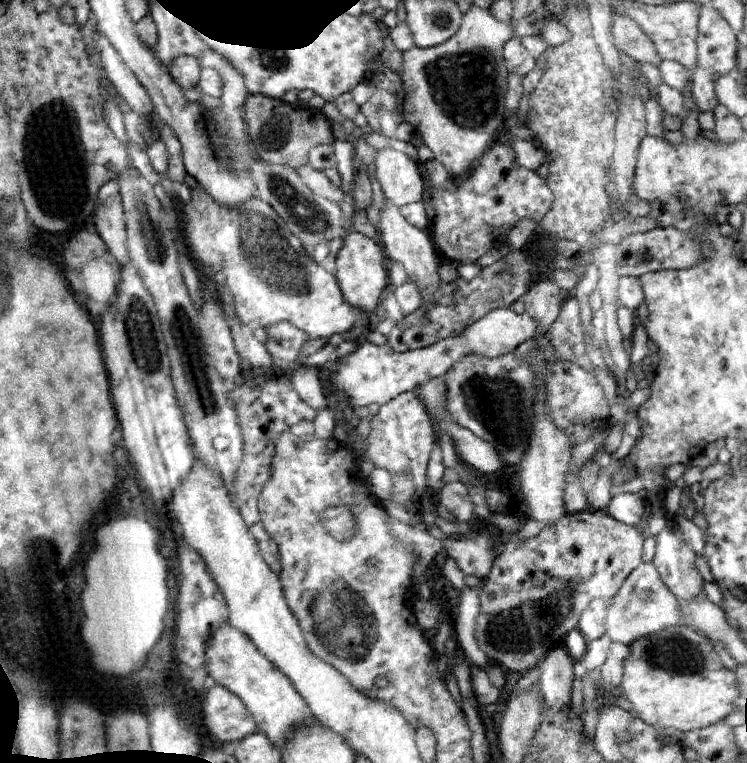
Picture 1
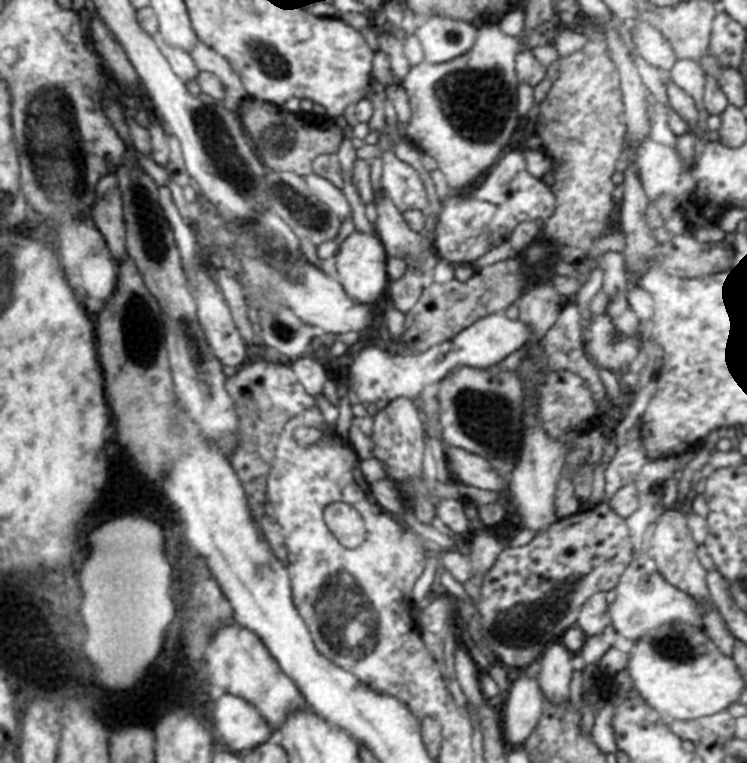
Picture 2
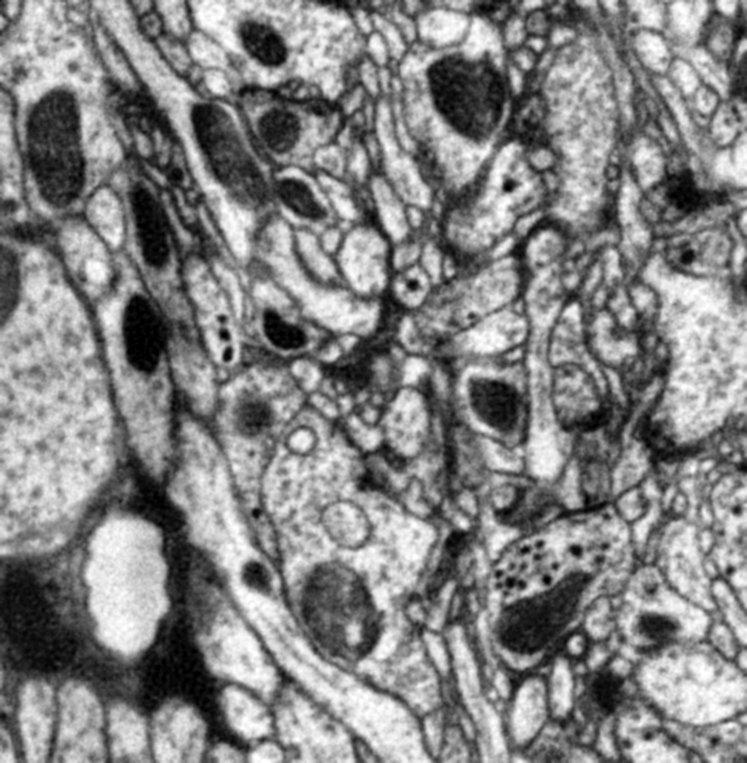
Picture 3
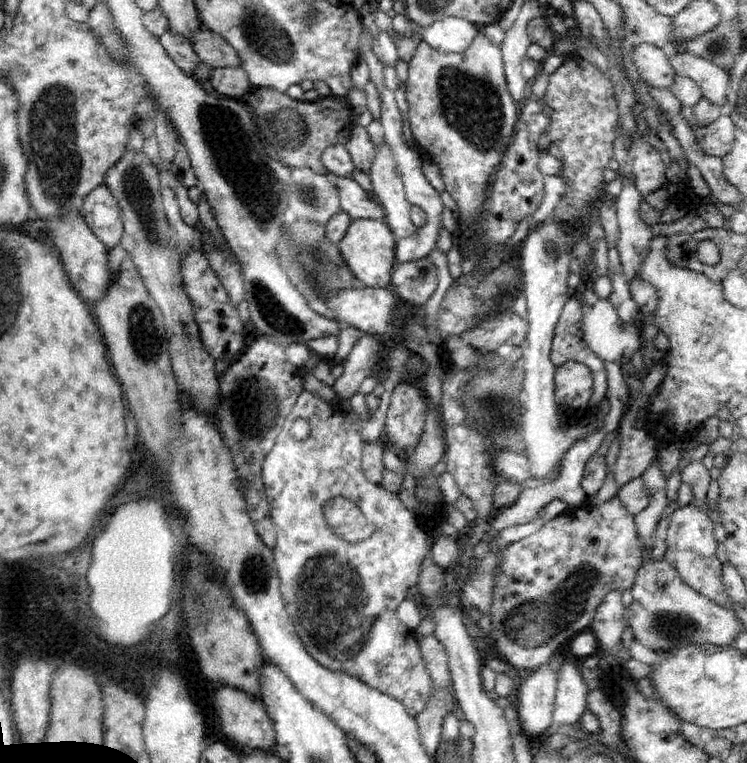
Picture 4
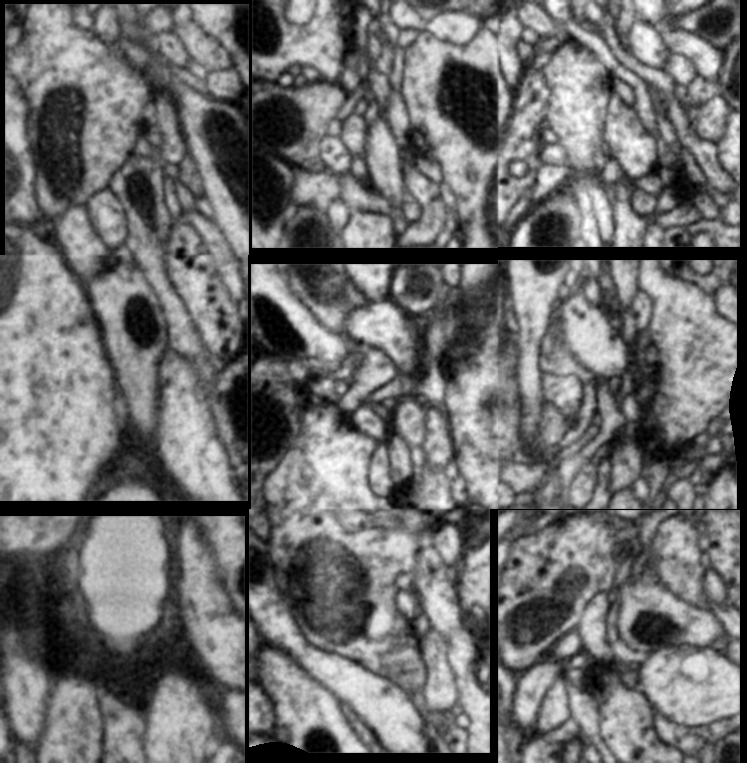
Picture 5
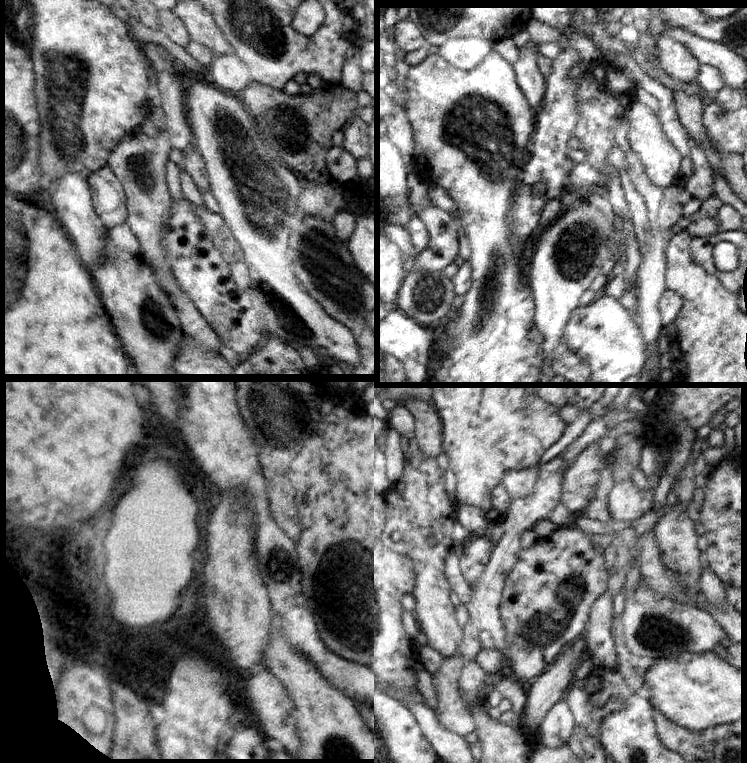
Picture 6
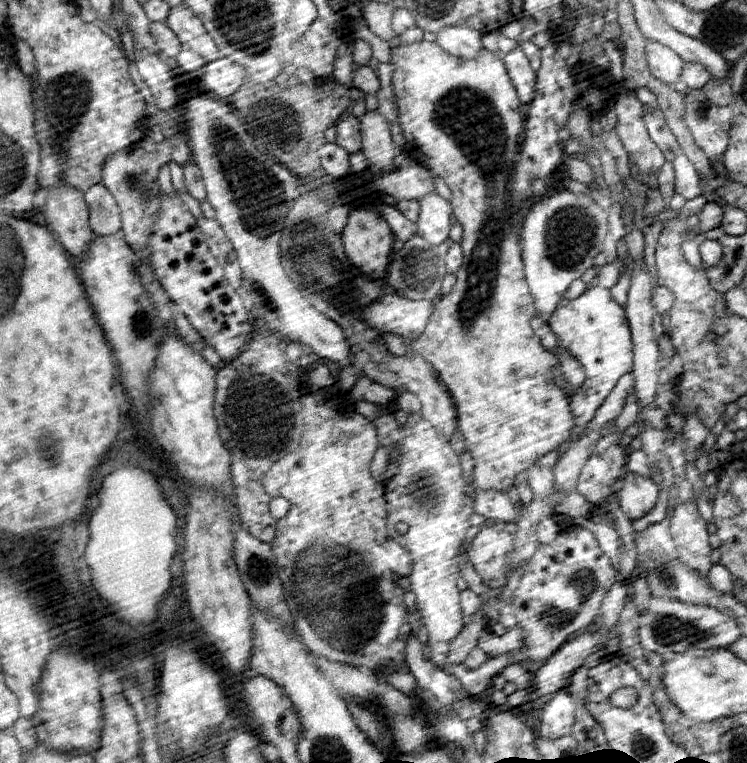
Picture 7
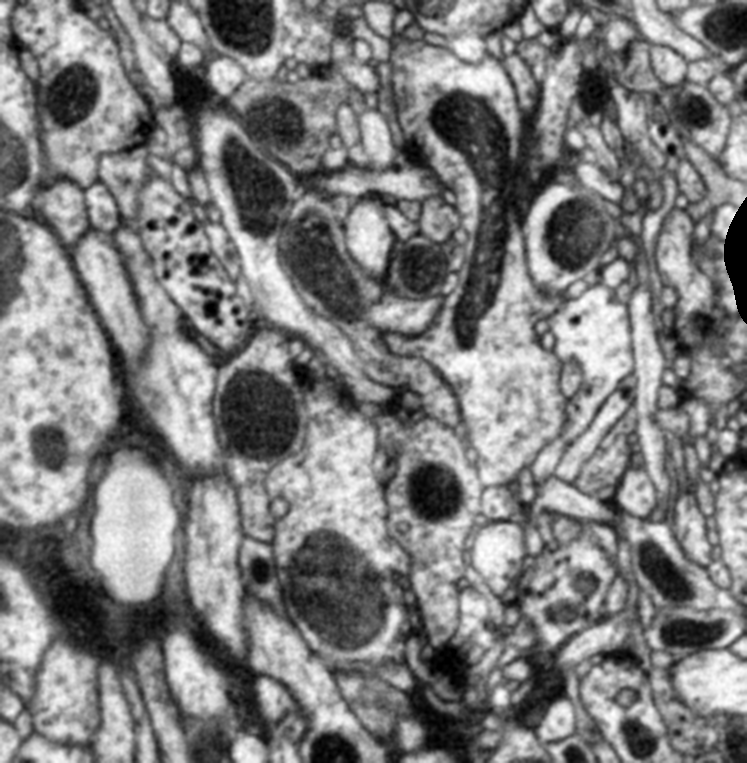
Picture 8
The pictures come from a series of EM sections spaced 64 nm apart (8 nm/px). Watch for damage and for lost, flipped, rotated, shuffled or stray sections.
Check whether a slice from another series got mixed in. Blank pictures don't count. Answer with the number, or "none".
none

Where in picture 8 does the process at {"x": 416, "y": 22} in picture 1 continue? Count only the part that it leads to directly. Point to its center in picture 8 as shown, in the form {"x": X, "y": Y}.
{"x": 468, "y": 47}

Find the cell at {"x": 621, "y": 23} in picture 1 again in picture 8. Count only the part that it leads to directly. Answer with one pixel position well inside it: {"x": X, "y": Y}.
{"x": 669, "y": 67}

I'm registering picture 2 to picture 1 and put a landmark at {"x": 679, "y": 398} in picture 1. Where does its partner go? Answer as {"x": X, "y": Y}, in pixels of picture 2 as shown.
{"x": 679, "y": 396}

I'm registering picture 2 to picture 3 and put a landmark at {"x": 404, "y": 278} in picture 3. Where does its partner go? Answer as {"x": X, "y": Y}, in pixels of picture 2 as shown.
{"x": 400, "y": 279}

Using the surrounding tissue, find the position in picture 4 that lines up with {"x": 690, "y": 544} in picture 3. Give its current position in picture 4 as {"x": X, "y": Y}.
{"x": 698, "y": 536}

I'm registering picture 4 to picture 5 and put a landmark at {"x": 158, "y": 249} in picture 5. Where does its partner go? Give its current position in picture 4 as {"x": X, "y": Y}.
{"x": 153, "y": 245}

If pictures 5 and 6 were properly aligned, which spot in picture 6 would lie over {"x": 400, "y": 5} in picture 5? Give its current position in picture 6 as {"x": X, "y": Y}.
{"x": 406, "y": 29}

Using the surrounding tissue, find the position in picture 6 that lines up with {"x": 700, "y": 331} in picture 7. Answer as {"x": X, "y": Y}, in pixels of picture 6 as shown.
{"x": 710, "y": 333}

